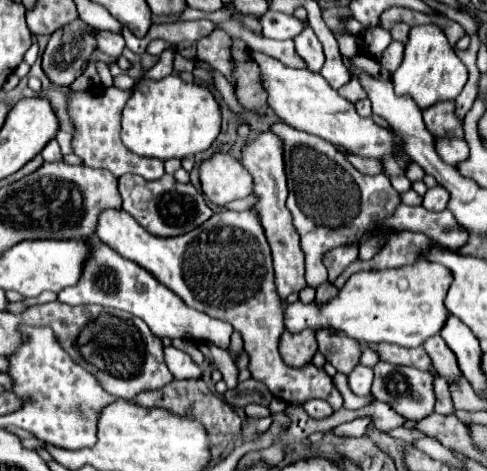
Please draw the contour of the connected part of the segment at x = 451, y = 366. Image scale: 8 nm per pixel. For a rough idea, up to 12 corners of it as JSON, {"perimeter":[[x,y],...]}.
{"perimeter":[[432,336],[424,348],[438,376],[460,380],[462,372],[454,352]]}

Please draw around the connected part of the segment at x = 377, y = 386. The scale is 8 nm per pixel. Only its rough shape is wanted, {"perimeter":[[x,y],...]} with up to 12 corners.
{"perimeter":[[374,366],[372,394],[406,420],[434,412],[434,374]]}

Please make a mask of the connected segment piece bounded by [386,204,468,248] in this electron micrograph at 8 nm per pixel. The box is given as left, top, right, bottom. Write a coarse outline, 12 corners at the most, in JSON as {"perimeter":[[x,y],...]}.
{"perimeter":[[400,204],[386,226],[460,248],[468,232],[448,210]]}

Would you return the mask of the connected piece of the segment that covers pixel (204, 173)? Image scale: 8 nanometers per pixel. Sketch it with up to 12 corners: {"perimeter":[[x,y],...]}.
{"perimeter":[[230,154],[200,166],[216,206],[252,194],[250,172]]}

